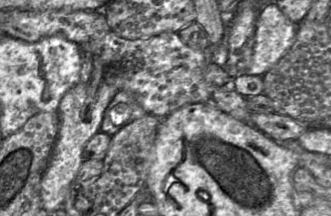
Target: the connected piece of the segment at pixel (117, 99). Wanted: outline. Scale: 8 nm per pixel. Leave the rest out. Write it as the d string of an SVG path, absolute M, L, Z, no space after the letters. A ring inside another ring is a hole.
M119 91L105 110L100 132L113 136L123 126L146 114L132 93Z

